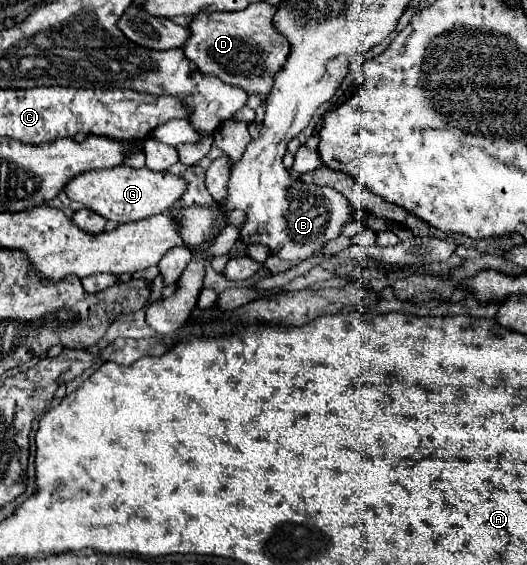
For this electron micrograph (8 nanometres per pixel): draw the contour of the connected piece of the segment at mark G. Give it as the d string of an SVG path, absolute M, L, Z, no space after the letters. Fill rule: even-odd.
M122 164L114 168L84 172L76 176L74 182L68 182L66 186L66 194L72 200L82 202L86 208L118 224L136 222L146 216L172 210L186 190L188 190L188 182L182 176L174 176L170 172L154 172L148 168L136 170L130 166L122 166Z

